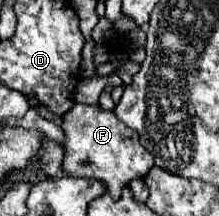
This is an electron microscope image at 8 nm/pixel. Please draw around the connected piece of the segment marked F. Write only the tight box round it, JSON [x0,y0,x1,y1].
[62,104,154,200]

